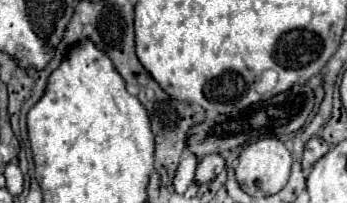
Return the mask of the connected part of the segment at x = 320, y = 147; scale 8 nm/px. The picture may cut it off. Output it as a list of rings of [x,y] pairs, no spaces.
[[[313,136],[311,140],[307,140],[307,144],[305,144],[305,154],[303,154],[303,168],[305,168],[305,170],[311,168],[327,150],[329,150],[329,144],[327,144],[323,138]]]

